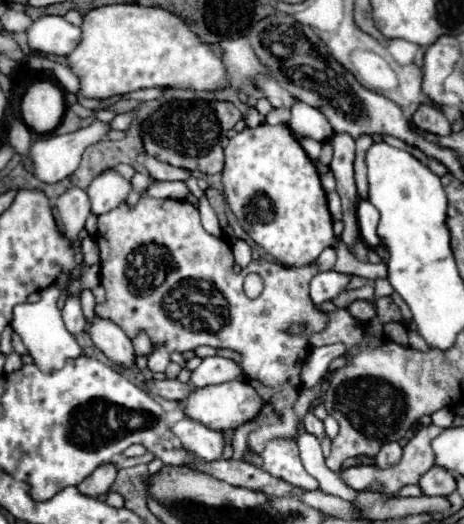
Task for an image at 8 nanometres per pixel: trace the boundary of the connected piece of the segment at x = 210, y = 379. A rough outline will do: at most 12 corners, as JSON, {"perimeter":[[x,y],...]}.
{"perimeter":[[203,358],[189,378],[191,384],[243,380],[233,360]]}

